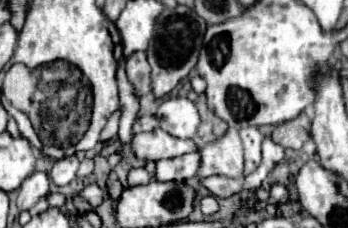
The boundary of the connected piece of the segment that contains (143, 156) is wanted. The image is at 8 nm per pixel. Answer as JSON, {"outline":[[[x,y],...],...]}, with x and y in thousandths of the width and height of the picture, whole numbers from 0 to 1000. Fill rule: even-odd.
{"outline":[[[443,561],[437,579],[385,588],[379,605],[379,658],[402,702],[460,702],[460,693],[500,693],[523,684],[534,667],[569,658],[569,632],[546,605],[500,605],[466,561]]]}

